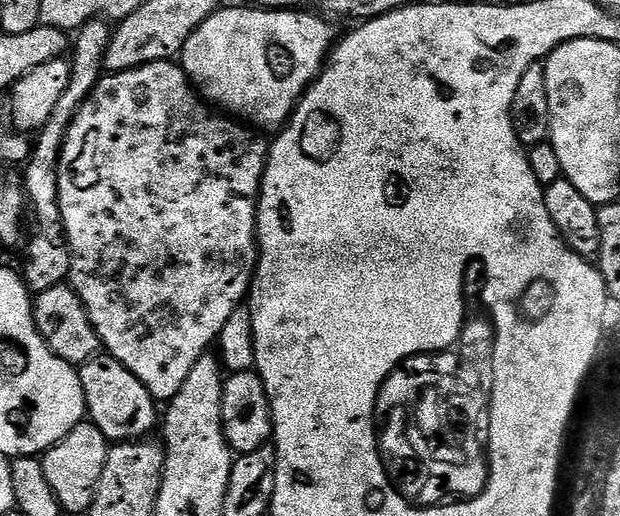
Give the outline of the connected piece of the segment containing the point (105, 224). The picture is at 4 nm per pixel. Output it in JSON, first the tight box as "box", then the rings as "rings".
{"box":[58,61,267,403],"rings":[[[177,61],[153,62],[125,70],[119,74],[107,73],[98,79],[94,91],[76,112],[74,123],[68,128],[64,148],[58,165],[58,203],[62,227],[66,229],[66,243],[70,249],[69,285],[80,296],[88,316],[98,333],[99,343],[111,358],[120,360],[144,388],[159,403],[169,403],[180,392],[188,372],[196,368],[196,360],[217,343],[224,324],[232,312],[247,301],[256,277],[258,244],[258,193],[262,190],[262,177],[266,171],[267,139],[257,129],[211,108],[190,85],[190,79]]]}

